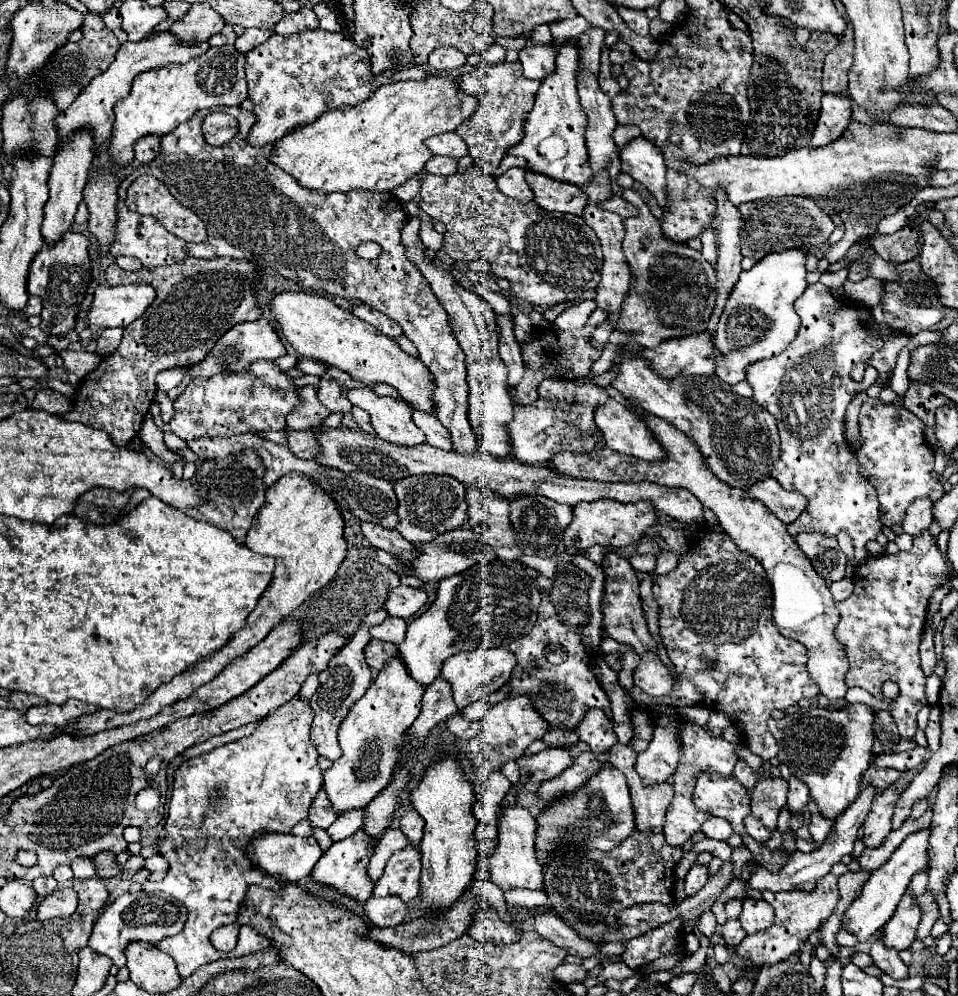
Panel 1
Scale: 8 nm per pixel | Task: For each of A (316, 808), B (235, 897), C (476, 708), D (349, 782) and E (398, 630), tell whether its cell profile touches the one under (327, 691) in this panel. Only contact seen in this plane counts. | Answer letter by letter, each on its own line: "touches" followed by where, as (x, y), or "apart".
A: apart
B: touches (309, 732)
C: apart
D: touches (344, 719)
E: touches (375, 625)

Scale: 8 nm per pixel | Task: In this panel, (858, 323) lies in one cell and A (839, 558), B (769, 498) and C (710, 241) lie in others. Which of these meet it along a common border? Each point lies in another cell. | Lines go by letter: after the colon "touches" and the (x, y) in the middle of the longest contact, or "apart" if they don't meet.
A: touches (818, 533)
B: touches (792, 490)
C: apart

